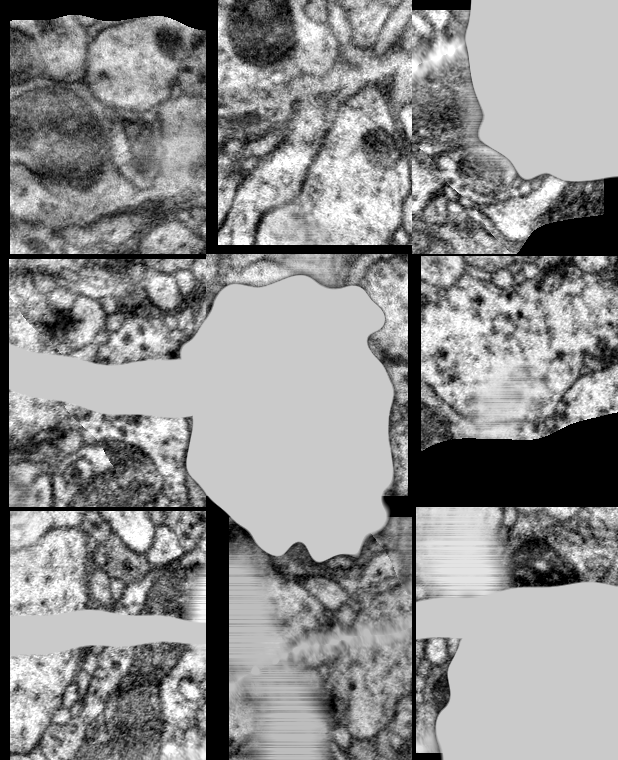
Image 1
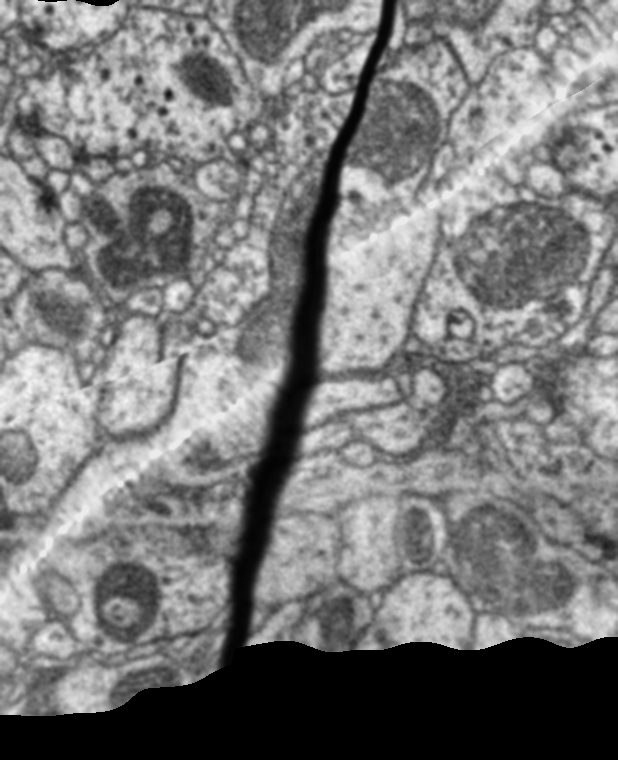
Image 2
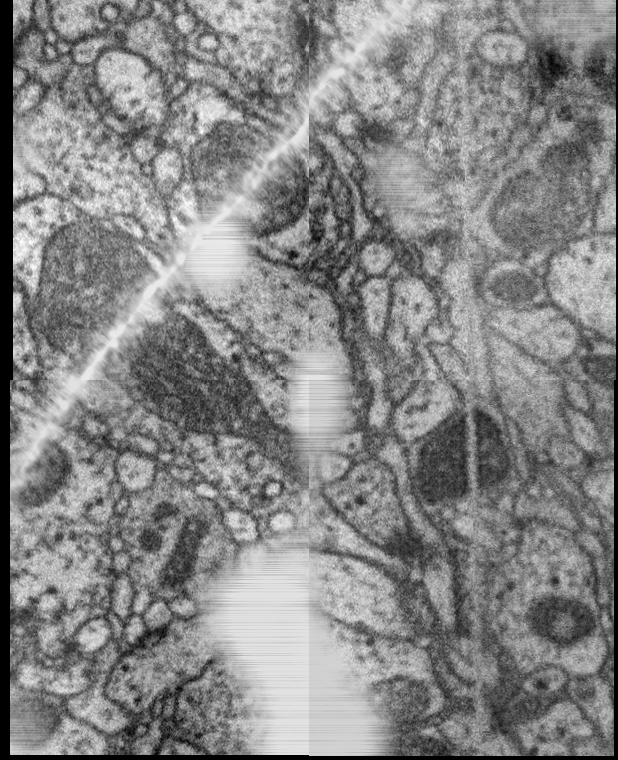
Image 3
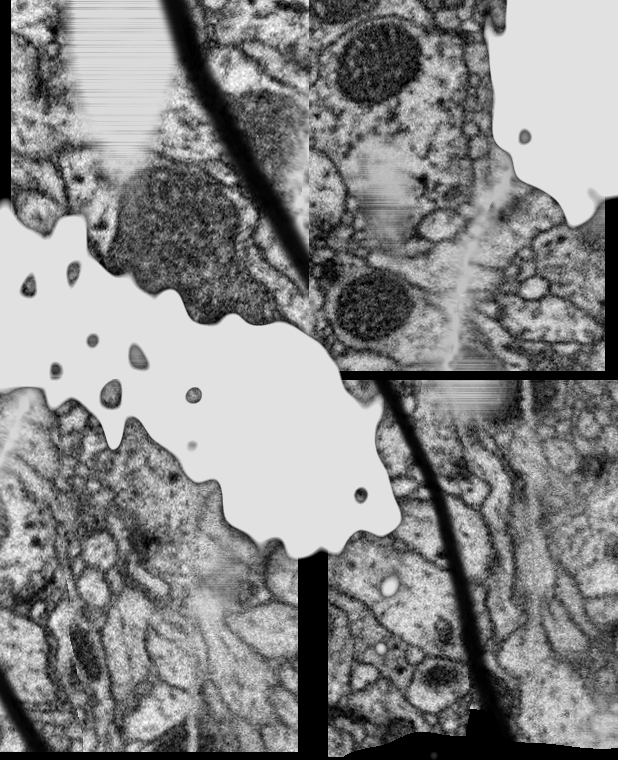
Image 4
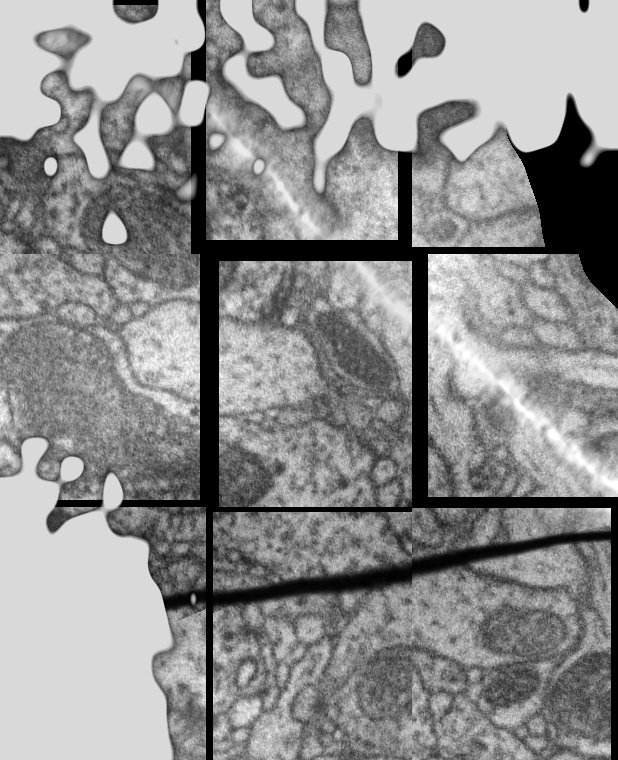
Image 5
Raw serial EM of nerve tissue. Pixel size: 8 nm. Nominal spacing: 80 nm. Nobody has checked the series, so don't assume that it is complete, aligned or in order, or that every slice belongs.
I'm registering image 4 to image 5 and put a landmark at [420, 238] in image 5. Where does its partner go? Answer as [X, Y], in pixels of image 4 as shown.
[215, 597]

